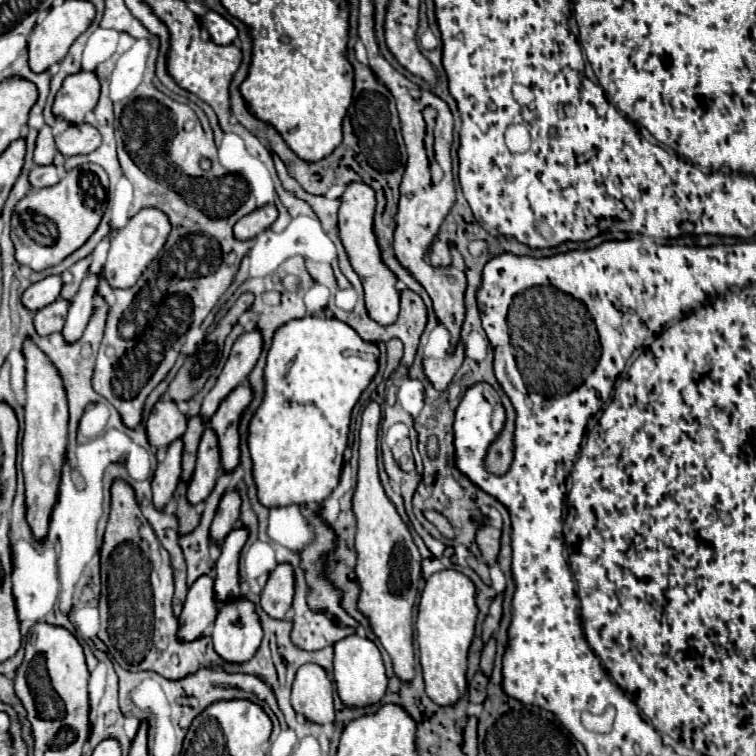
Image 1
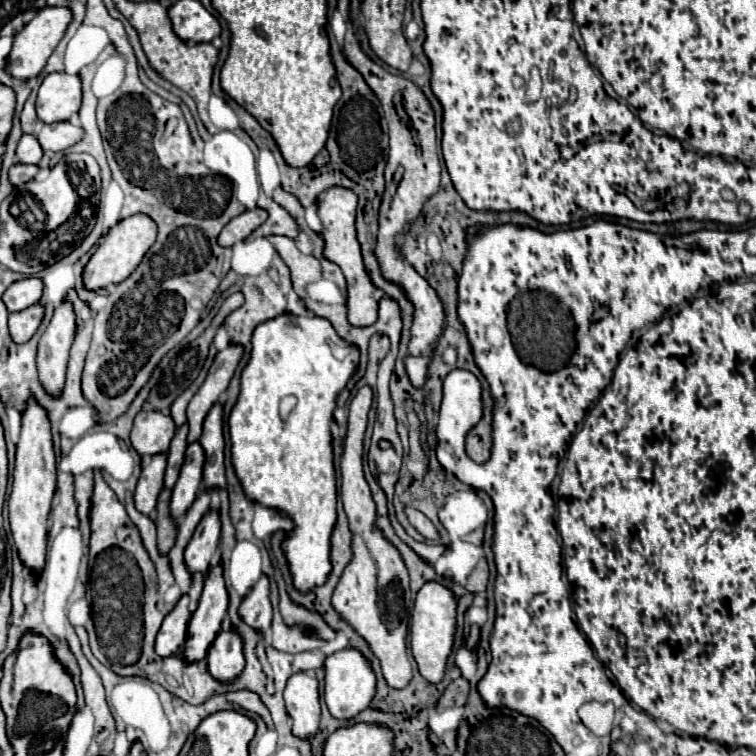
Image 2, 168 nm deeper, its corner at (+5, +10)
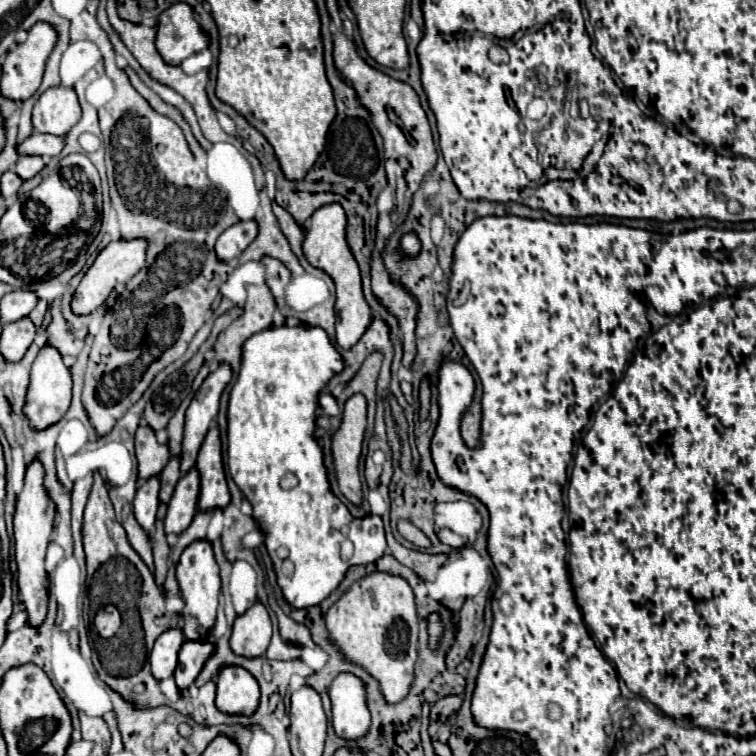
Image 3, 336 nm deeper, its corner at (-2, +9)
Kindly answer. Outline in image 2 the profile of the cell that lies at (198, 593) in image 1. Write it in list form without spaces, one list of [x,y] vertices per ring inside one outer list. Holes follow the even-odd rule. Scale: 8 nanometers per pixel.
[[[183,594],[181,600],[177,602],[177,606],[163,620],[163,626],[161,626],[161,630],[157,634],[157,642],[155,642],[157,654],[171,656],[171,654],[175,654],[177,650],[181,650],[185,646],[189,618],[191,618],[189,596]]]

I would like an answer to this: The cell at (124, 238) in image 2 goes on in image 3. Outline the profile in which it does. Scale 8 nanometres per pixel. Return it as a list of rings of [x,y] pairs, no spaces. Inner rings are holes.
[[[132,239],[132,241],[112,241],[106,249],[100,251],[100,255],[96,257],[96,261],[92,263],[92,267],[86,271],[86,275],[82,277],[74,297],[72,297],[72,311],[76,315],[90,315],[92,311],[96,311],[110,295],[110,291],[118,285],[118,283],[126,283],[132,275],[136,275],[136,271],[140,271],[140,267],[144,265],[144,255],[146,255],[146,243],[144,239]]]

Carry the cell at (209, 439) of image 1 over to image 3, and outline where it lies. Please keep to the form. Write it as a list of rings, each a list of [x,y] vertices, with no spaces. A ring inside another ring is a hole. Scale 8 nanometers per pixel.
[[[190,469],[176,485],[174,495],[168,503],[168,513],[164,519],[164,531],[166,535],[176,533],[180,535],[188,525],[192,523],[198,507],[198,495],[200,495],[200,475],[194,469]]]

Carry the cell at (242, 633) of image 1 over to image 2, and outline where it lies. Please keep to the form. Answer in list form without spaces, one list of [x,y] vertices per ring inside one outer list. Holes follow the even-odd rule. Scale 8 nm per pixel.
[[[235,628],[221,630],[207,652],[209,672],[217,680],[233,680],[245,666],[243,638]]]

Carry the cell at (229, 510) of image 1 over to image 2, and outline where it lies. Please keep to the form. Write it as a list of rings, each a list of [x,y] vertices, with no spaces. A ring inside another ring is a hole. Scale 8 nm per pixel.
[[[211,510],[199,522],[191,542],[185,548],[185,564],[191,572],[207,572],[211,556],[219,544],[221,520],[219,510]]]

